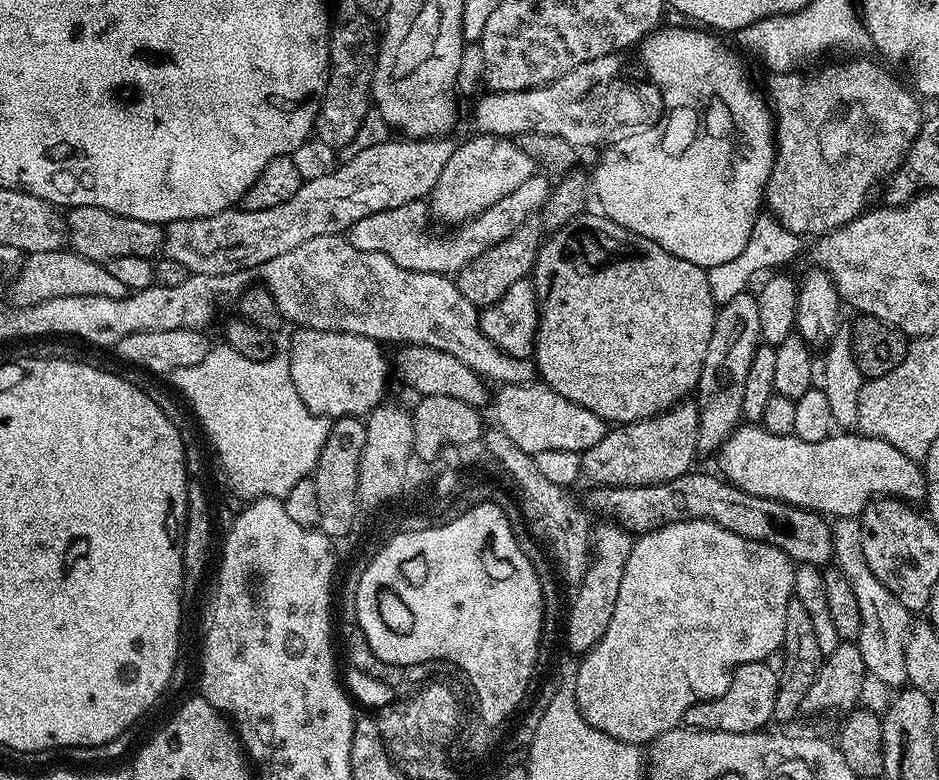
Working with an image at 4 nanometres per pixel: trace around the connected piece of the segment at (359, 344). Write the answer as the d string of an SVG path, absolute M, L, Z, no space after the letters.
M305 327L297 329L295 332L297 333L292 340L292 346L288 350L291 362L290 374L299 397L313 415L334 420L344 416L362 418L372 412L377 405L383 403L388 372L390 376L390 362L389 359L387 362L385 349L379 341L349 332L316 331L313 328Z

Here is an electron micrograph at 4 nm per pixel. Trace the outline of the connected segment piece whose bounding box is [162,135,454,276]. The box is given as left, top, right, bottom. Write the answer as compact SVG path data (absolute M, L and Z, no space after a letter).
M447 135L396 139L400 140L384 138L380 145L370 146L349 161L341 163L325 177L303 181L298 194L282 202L282 206L270 206L270 210L249 212L233 206L226 212L206 218L175 220L164 228L163 255L181 263L193 276L225 276L235 272L258 270L263 264L270 262L270 258L278 258L278 254L286 254L286 250L294 250L294 246L310 242L310 238L347 233L354 226L354 222L358 222L358 218L378 214L378 210L394 210L394 206L406 206L406 202L431 197L446 162L450 162L453 141L448 141Z

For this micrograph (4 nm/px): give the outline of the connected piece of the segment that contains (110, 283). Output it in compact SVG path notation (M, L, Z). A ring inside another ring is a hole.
M60 248L45 252L31 253L20 267L15 280L11 281L11 303L17 308L34 306L50 298L67 296L101 296L102 298L122 298L129 290L110 275L110 270L103 264L82 258L76 252Z

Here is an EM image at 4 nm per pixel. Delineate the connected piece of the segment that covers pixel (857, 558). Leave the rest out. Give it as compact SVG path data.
M840 518L832 524L832 550L834 564L846 574L846 582L854 590L858 601L858 614L862 616L862 630L858 645L865 663L867 675L873 680L881 680L889 684L892 690L899 689L907 681L904 643L910 631L910 613L907 608L874 578L870 566L866 562L866 554L860 549L860 521L856 518Z

